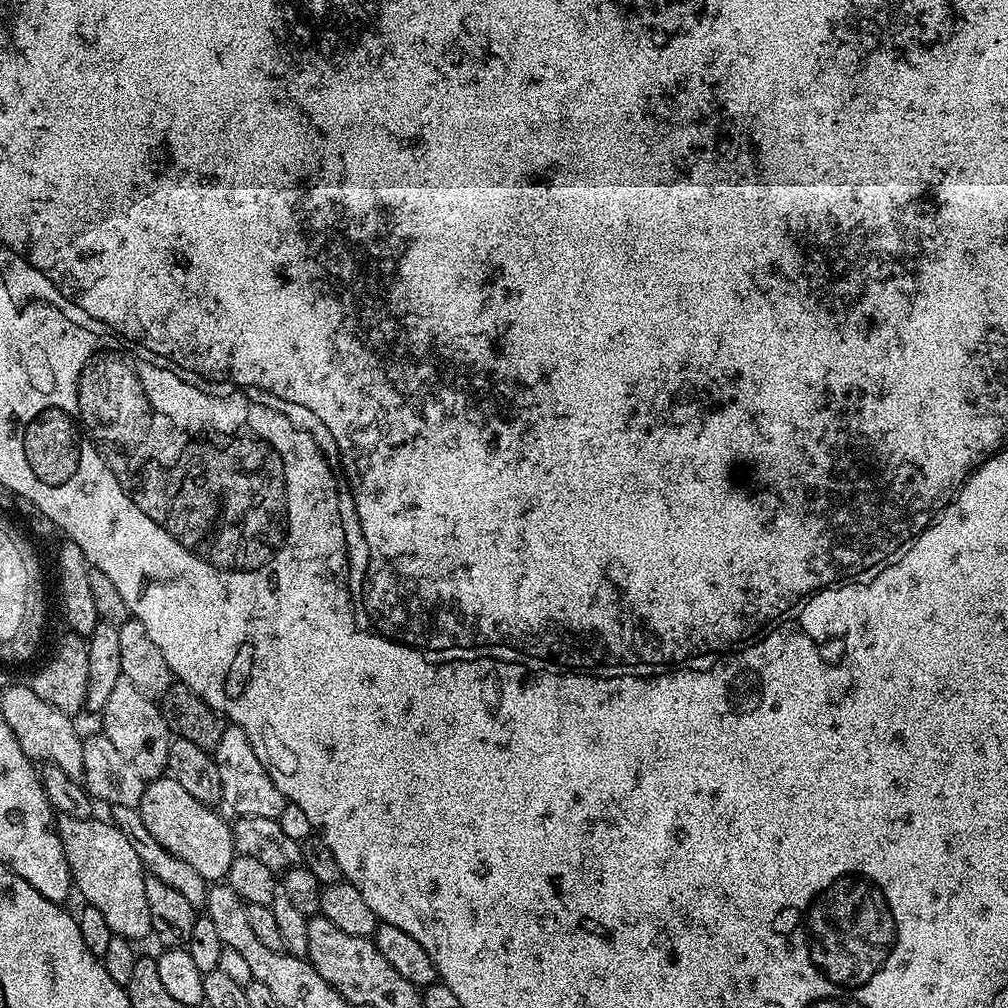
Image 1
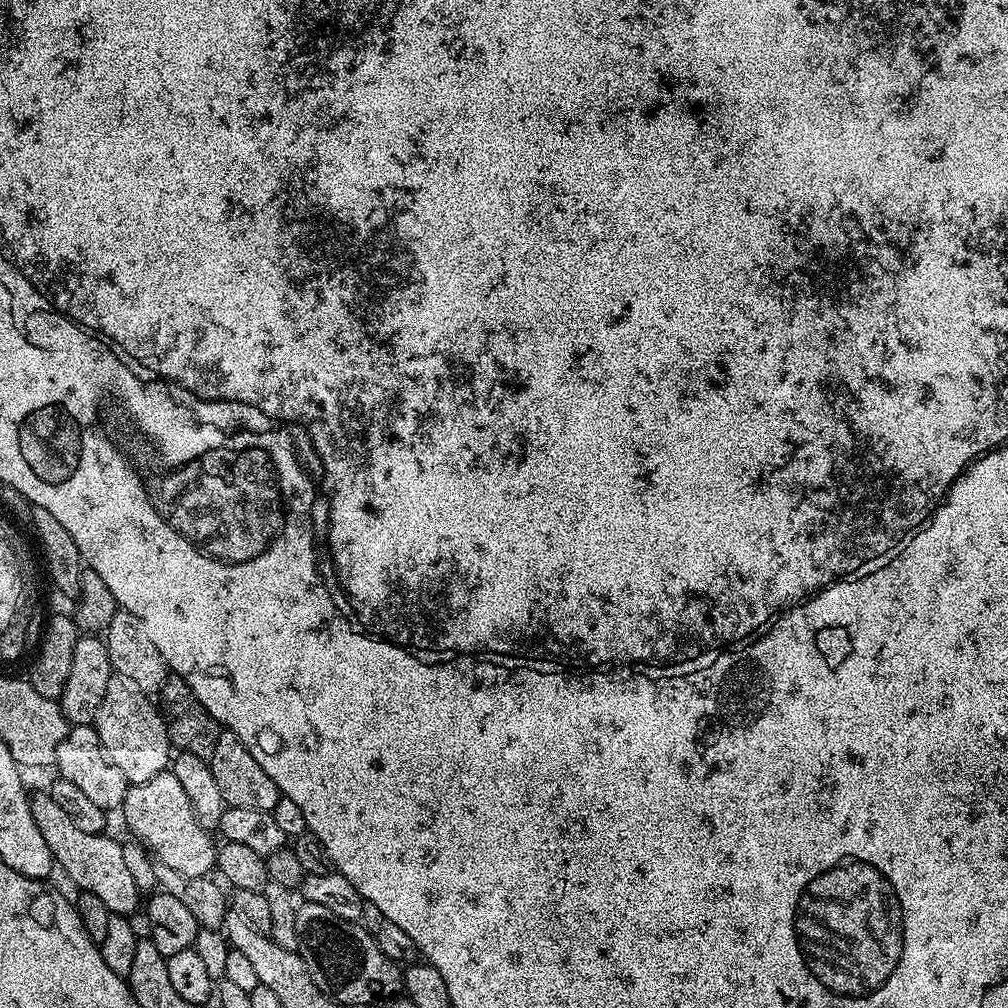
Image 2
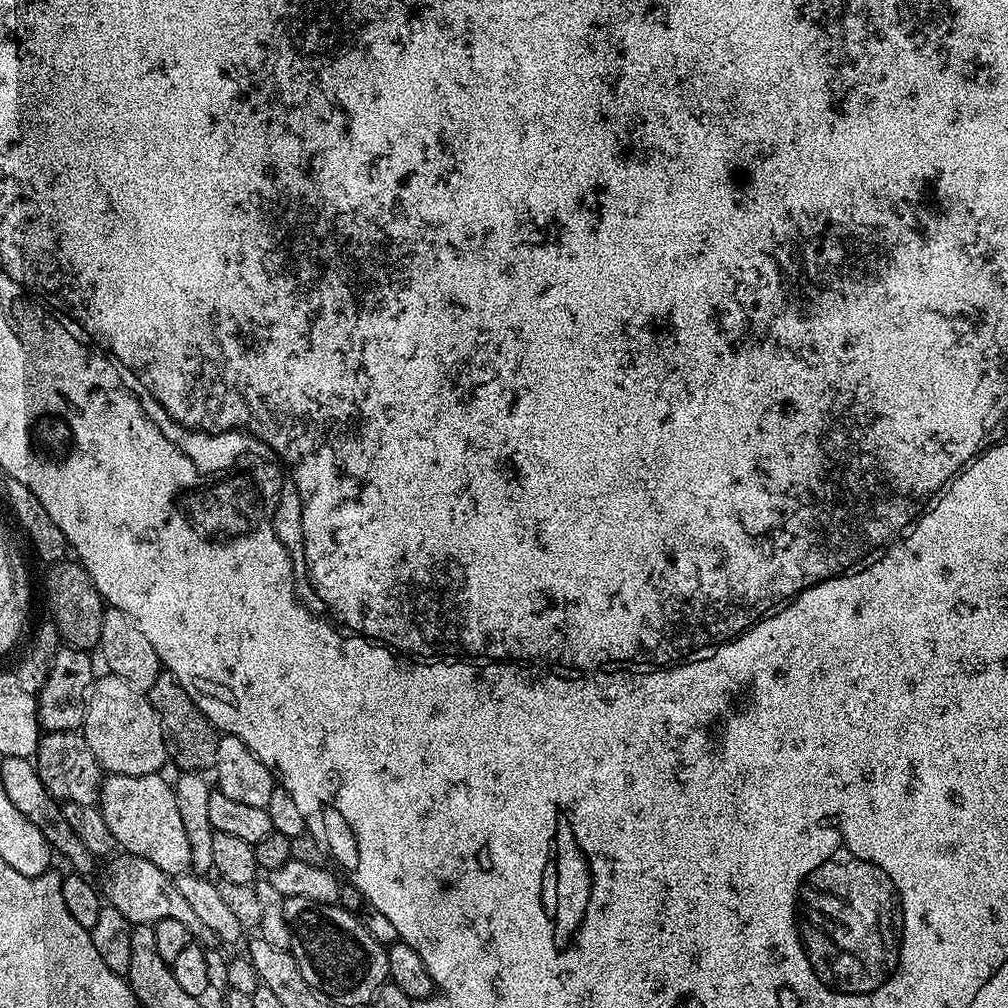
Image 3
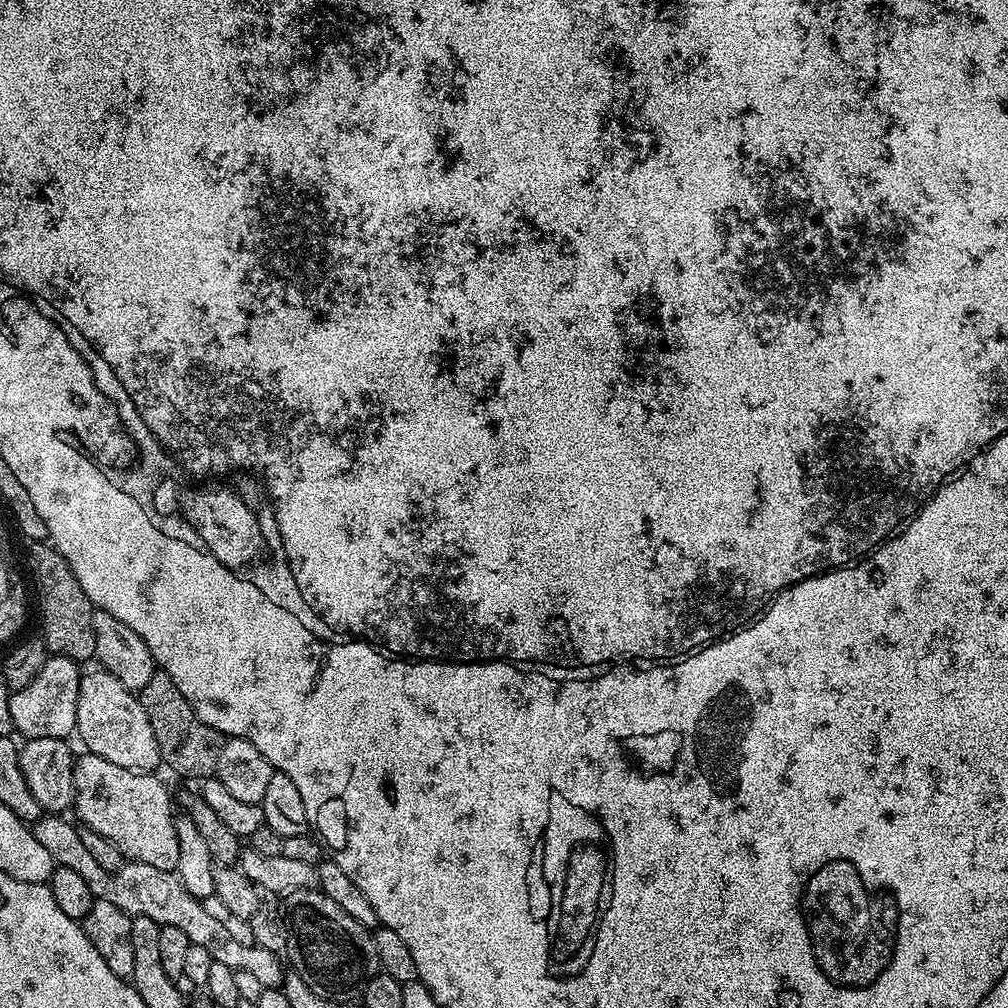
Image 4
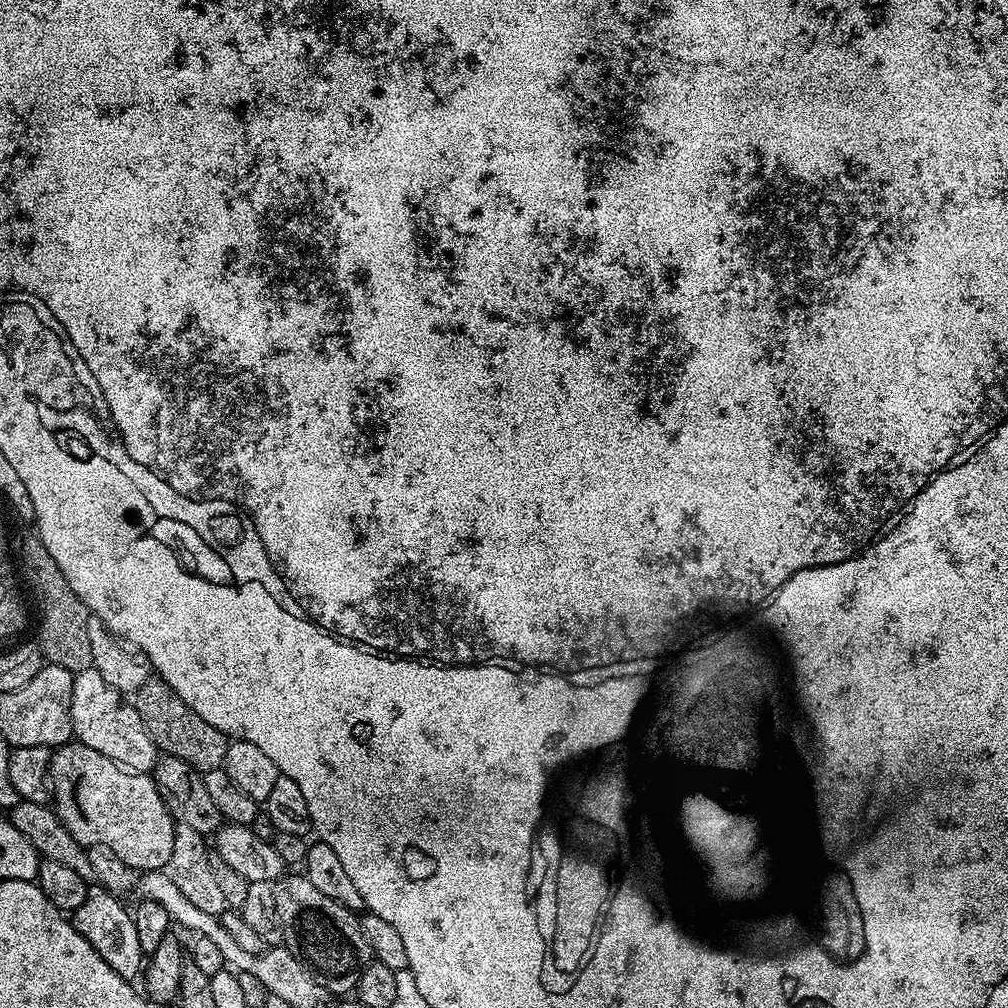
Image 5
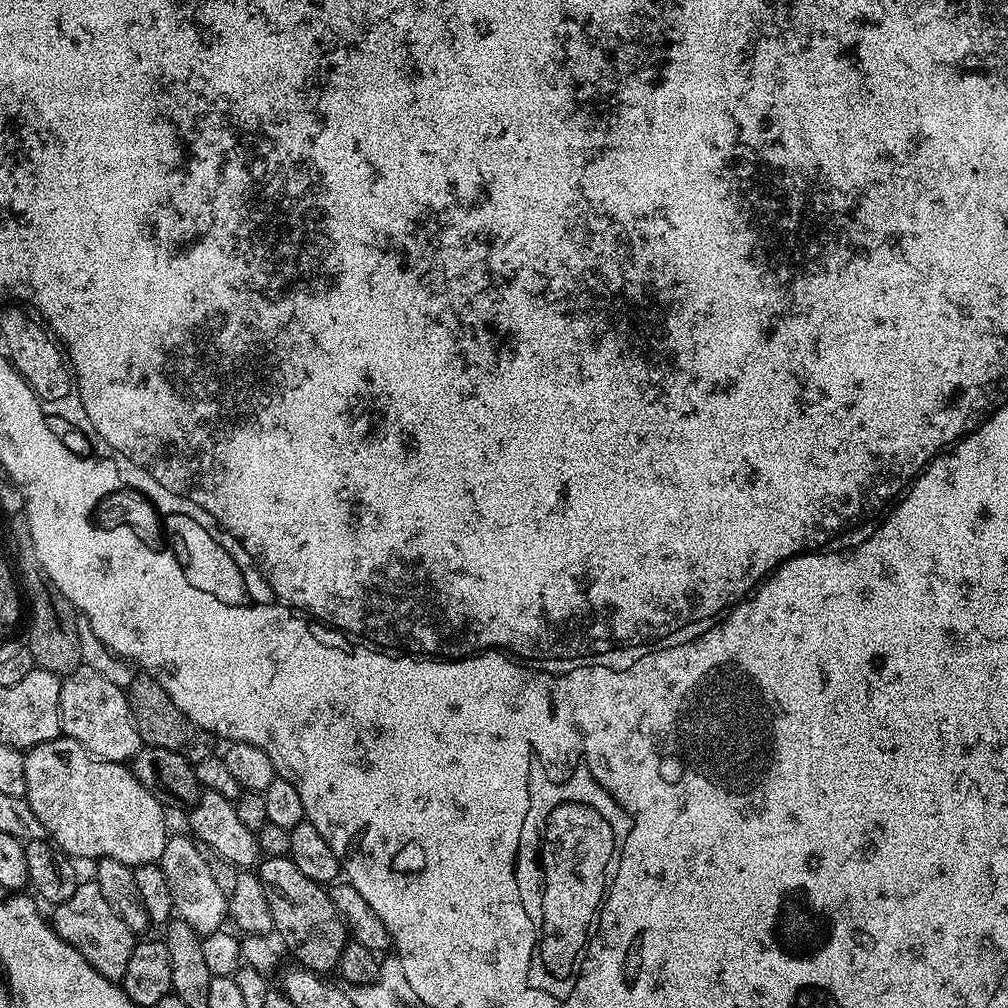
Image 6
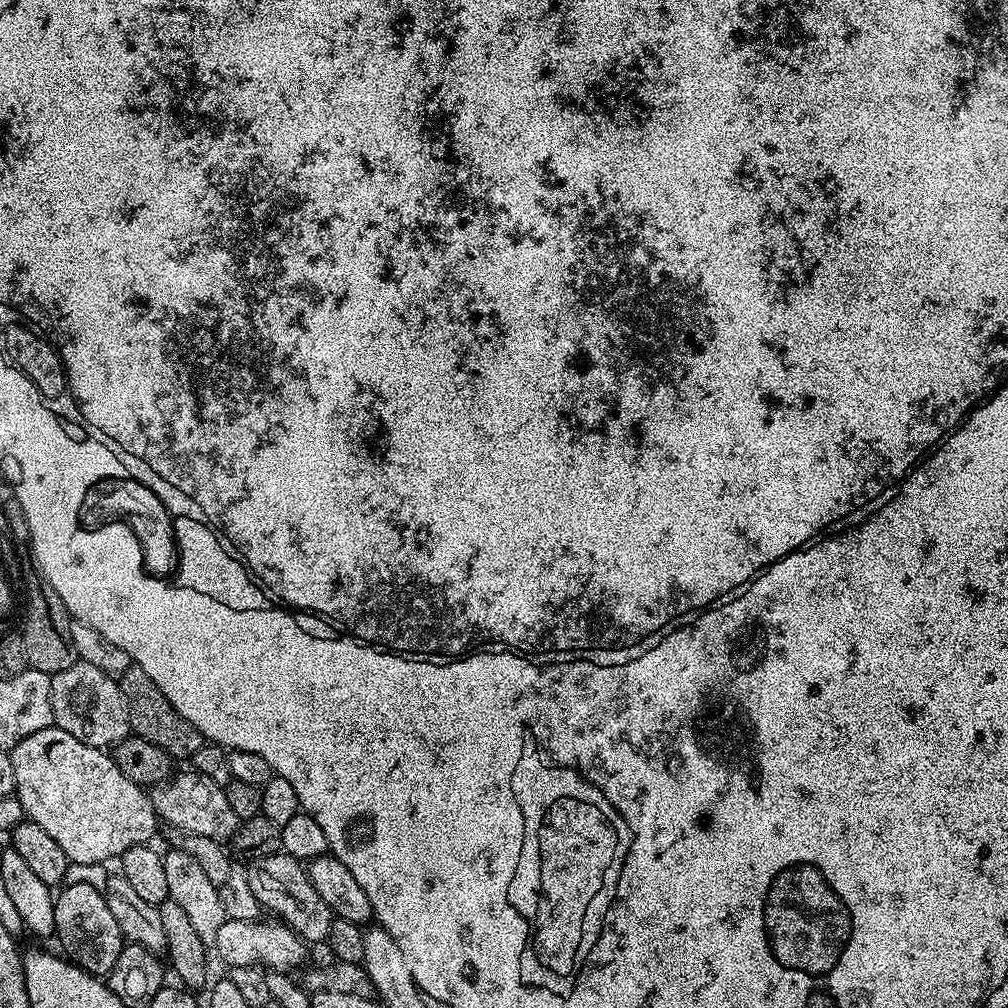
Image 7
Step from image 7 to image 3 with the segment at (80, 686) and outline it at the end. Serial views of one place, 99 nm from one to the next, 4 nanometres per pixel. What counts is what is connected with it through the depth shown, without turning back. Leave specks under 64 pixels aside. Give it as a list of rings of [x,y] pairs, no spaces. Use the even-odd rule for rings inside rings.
[[[111,674],[103,675],[95,677],[92,691],[88,694],[82,729],[84,741],[105,773],[118,776],[157,775],[169,759],[154,706],[147,695],[130,686],[130,682]]]

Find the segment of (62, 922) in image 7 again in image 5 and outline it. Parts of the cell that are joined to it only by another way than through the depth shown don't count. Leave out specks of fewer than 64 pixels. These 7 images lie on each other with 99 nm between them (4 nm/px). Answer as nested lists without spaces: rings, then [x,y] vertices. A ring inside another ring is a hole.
[[[91,885],[82,900],[82,904],[72,914],[72,921],[75,929],[94,948],[98,956],[119,977],[127,981],[133,981],[139,977],[144,965],[144,953],[141,950],[141,943],[138,939],[138,930],[134,926],[133,915],[121,905],[121,899],[112,893],[107,892],[100,885]]]

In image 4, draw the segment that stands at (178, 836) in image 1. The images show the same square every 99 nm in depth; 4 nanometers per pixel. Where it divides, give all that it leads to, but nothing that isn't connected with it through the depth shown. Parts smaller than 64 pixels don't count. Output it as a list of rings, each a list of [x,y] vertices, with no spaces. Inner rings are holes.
[[[84,754],[74,766],[75,819],[113,843],[125,861],[175,872],[178,834],[174,830],[174,800],[168,797],[158,777],[147,772],[131,772],[122,766],[114,766],[114,762],[106,762],[106,758]]]

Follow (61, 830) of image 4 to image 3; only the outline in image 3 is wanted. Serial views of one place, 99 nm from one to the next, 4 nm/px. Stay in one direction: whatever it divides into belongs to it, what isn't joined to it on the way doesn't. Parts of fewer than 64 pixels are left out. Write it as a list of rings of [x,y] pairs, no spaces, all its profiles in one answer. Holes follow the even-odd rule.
[[[127,854],[117,855],[112,862],[112,869],[108,872],[108,881],[105,882],[104,888],[102,884],[102,896],[132,926],[174,918],[178,922],[182,922],[182,926],[189,928],[193,937],[199,938],[201,941],[213,939],[212,931],[202,924],[198,914],[194,914],[194,910],[187,904],[186,897],[178,891],[175,879],[167,876],[162,870],[158,870],[158,866],[154,866],[154,862]]]

